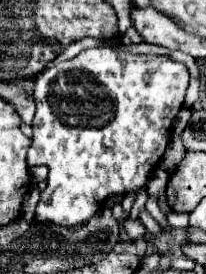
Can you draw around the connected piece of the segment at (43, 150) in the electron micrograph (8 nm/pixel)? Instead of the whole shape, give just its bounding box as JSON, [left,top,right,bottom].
[28,47,188,227]

